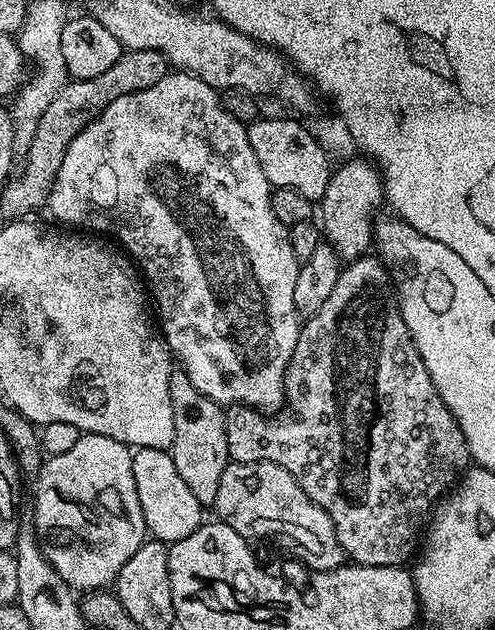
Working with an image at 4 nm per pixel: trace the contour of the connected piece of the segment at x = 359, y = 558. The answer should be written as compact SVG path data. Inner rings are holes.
M365 254L357 260L345 263L340 269L338 283L330 290L326 302L319 308L318 314L307 317L303 321L298 342L294 346L294 354L290 358L288 368L284 372L284 402L272 415L261 414L257 409L246 404L233 404L225 411L226 442L228 455L235 462L274 462L290 474L306 490L306 494L326 514L330 514L330 522L334 522L334 530L338 534L338 542L342 546L345 557L353 564L366 566L400 566L408 555L413 555L422 532L422 525L431 513L434 505L459 481L462 473L469 467L470 457L466 438L458 426L458 422L450 414L450 410L442 402L438 390L434 390L434 382L430 382L430 374L426 374L426 366L418 354L412 341L410 330L406 330L406 322L402 322L400 305L396 303L394 289L387 268L375 255Z

